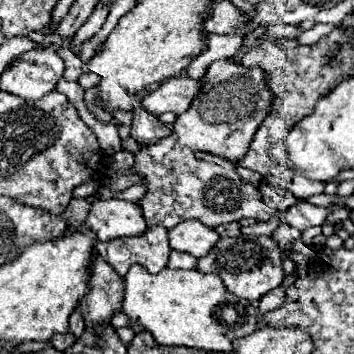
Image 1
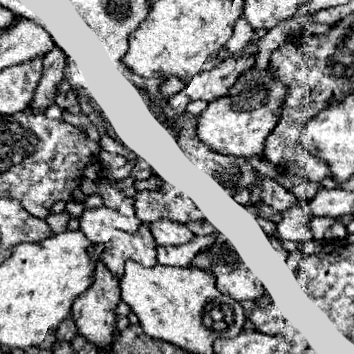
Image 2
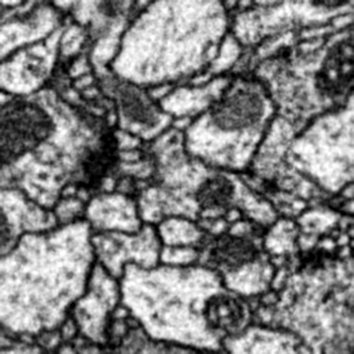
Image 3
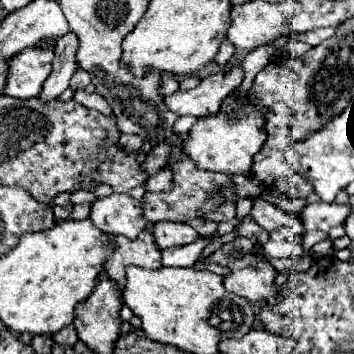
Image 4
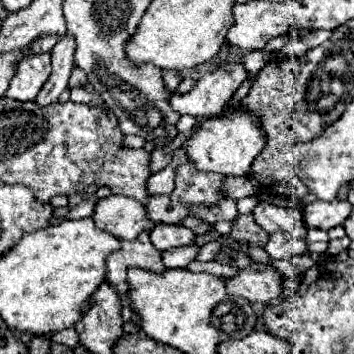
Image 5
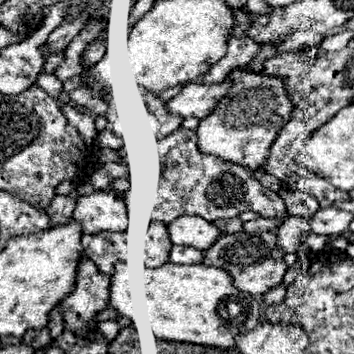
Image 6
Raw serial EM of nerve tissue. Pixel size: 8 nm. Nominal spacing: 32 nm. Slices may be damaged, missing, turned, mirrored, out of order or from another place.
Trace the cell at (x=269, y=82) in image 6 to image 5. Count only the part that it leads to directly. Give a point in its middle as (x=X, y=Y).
(x=228, y=146)

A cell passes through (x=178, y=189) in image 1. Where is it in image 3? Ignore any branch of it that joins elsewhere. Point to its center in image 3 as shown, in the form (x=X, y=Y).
(x=183, y=188)

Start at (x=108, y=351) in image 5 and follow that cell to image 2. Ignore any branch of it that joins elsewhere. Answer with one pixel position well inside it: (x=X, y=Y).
(x=95, y=311)

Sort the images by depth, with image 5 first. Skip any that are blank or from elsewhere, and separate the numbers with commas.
5, 4, 2, 3, 6, 1

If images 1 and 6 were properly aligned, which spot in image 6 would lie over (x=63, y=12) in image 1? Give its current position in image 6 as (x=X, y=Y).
(x=58, y=18)

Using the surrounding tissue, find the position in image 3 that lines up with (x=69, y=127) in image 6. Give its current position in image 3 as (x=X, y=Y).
(x=80, y=127)

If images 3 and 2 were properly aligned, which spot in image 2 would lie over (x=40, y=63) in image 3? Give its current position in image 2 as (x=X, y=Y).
(x=25, y=81)

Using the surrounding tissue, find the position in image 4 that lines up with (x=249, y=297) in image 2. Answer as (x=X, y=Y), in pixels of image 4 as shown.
(x=257, y=295)

